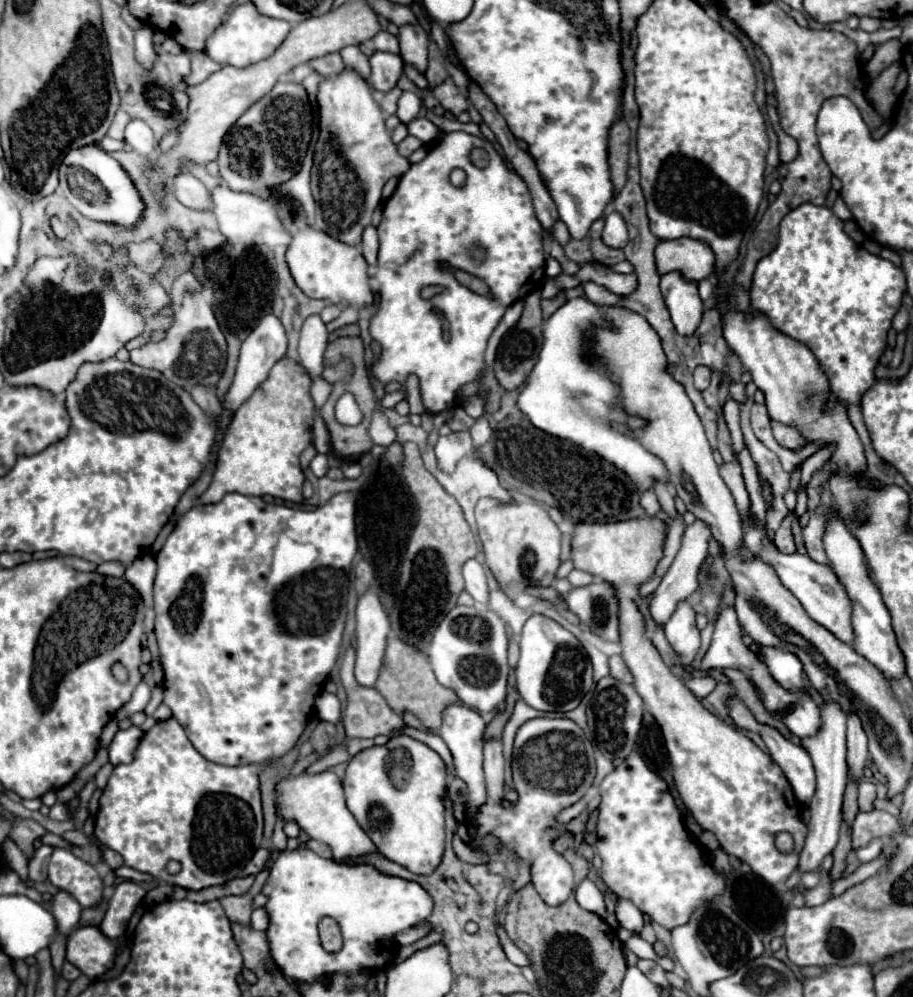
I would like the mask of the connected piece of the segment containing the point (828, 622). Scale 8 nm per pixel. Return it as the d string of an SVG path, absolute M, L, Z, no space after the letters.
M767 538L763 540L761 558L765 558L777 570L779 580L783 582L783 586L793 592L793 596L803 604L805 612L817 624L825 626L831 634L835 634L845 644L853 644L855 642L855 632L853 632L853 624L851 624L851 612L853 612L851 598L847 596L845 586L835 576L835 572L833 572L831 566L819 564L819 562L811 560L809 556L799 556L799 554L787 556L787 554L781 554L773 544L767 542Z

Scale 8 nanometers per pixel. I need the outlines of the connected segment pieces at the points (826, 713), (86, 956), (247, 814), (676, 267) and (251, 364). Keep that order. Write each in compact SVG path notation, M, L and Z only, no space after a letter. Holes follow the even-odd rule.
M825 704L821 710L821 720L823 726L813 738L803 740L803 748L809 752L815 772L817 772L817 790L813 800L809 802L809 834L805 848L801 852L799 860L799 872L813 872L819 870L823 864L823 858L829 856L839 840L839 828L843 820L843 792L847 786L847 762L845 762L845 728L847 728L847 718L839 710L837 704Z
M79 926L67 936L65 960L75 964L85 976L97 978L113 966L119 942L105 938L95 926Z
M175 718L157 722L143 734L135 750L135 758L129 764L115 766L99 800L95 836L111 850L119 852L125 866L153 874L161 882L183 886L187 890L225 884L241 874L243 866L251 860L263 840L263 812L259 798L259 776L255 776L255 768L255 764L215 764L193 748L185 730ZM169 860L181 862L181 872L165 872Z
M693 238L661 240L655 246L657 272L681 272L687 282L701 282L713 274L715 256L705 242Z
M267 314L259 320L259 324L251 330L251 334L245 338L245 342L241 344L241 356L239 356L239 368L235 372L233 384L229 386L227 394L221 400L221 408L235 412L239 406L243 406L247 402L247 398L255 392L255 388L259 388L259 384L263 384L263 380L267 380L273 364L277 360L281 360L287 352L287 336L285 336L285 328L279 322L279 318L275 318L273 314Z

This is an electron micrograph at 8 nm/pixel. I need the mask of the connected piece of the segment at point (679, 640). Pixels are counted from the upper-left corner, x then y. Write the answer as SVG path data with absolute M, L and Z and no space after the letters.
M681 600L669 618L669 622L663 626L665 636L673 650L679 654L681 664L689 666L699 650L699 628L695 622L695 610L685 600Z

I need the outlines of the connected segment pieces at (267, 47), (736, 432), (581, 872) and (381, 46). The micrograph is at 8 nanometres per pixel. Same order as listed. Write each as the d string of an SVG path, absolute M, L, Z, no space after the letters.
M247 2L243 6L237 6L231 12L231 16L209 36L209 40L205 44L205 54L219 64L231 64L237 68L245 68L245 66L251 66L259 60L271 56L271 52L275 52L275 48L279 48L279 44L283 44L283 40L287 38L289 28L291 28L291 24L287 24L285 20L261 16L255 10L255 6L251 2Z
M727 398L727 402L723 404L723 418L725 418L725 424L731 432L733 450L737 454L743 446L743 434L741 434L741 426L739 426L739 402L735 398Z
M567 850L563 856L565 856L565 858L569 860L569 864L573 866L577 882L581 882L581 880L587 876L587 872L589 872L589 862L587 862L583 856L579 856L575 850Z
M381 30L375 38L373 38L373 44L375 44L375 50L383 50L383 52L393 52L397 54L399 52L399 40L397 36Z

